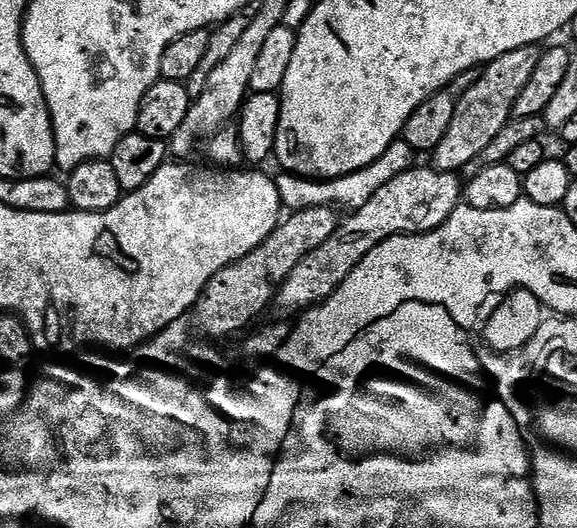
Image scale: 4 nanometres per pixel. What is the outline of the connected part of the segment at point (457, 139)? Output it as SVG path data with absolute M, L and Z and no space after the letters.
M526 45L517 51L509 51L497 59L493 59L488 65L482 66L481 79L477 79L477 83L473 83L473 87L469 87L469 91L465 91L465 95L461 95L461 99L457 103L457 115L453 115L453 123L449 123L449 131L445 131L445 139L441 139L441 143L437 143L433 154L434 168L441 173L458 174L460 171L466 170L467 165L473 163L473 159L477 159L477 155L481 155L481 151L485 151L485 146L494 139L497 131L501 131L501 127L505 127L507 122L512 120L517 95L521 95L521 91L525 91L525 83L529 83L533 71L537 71L540 56L539 45Z

